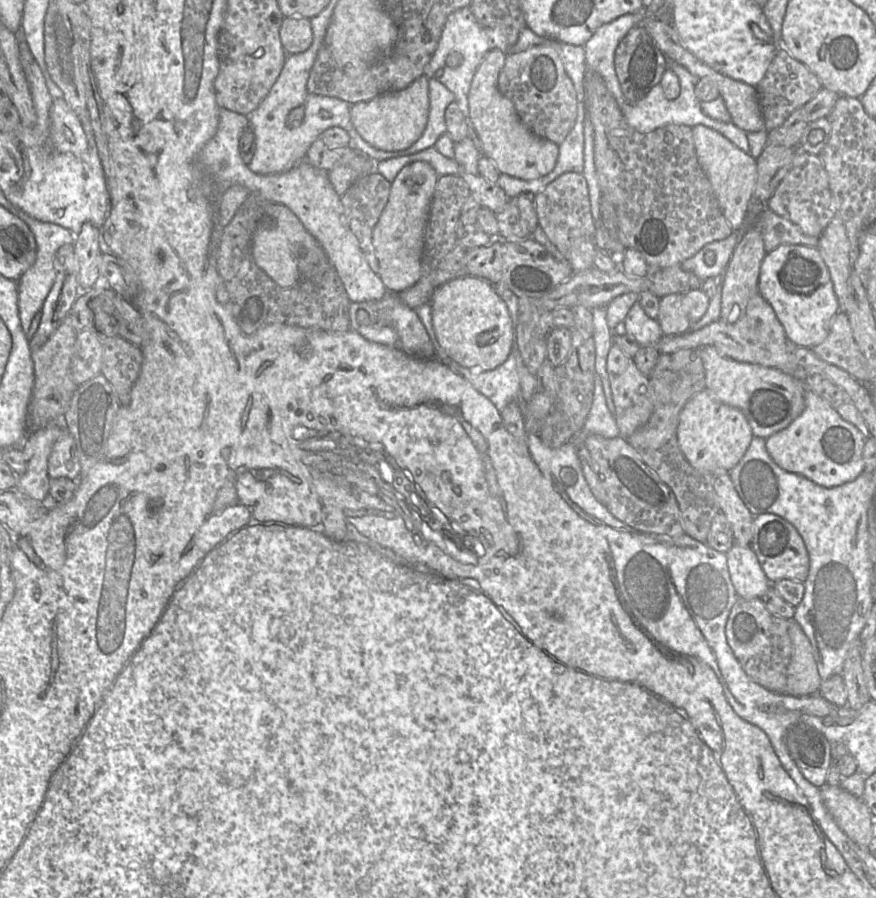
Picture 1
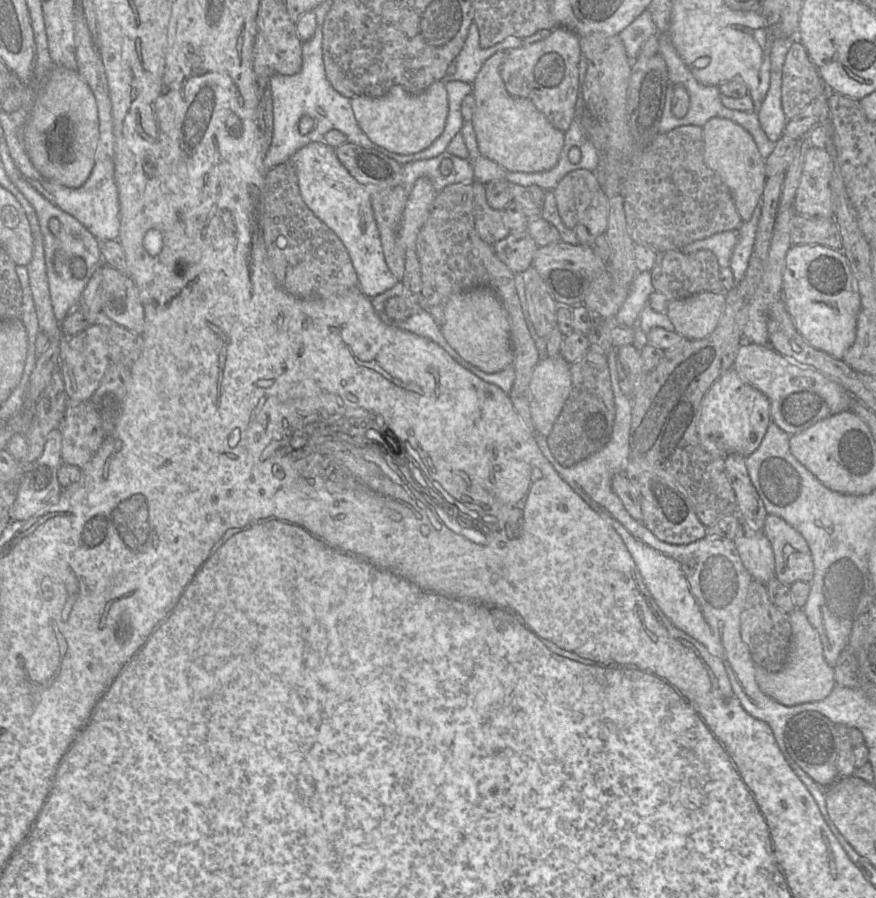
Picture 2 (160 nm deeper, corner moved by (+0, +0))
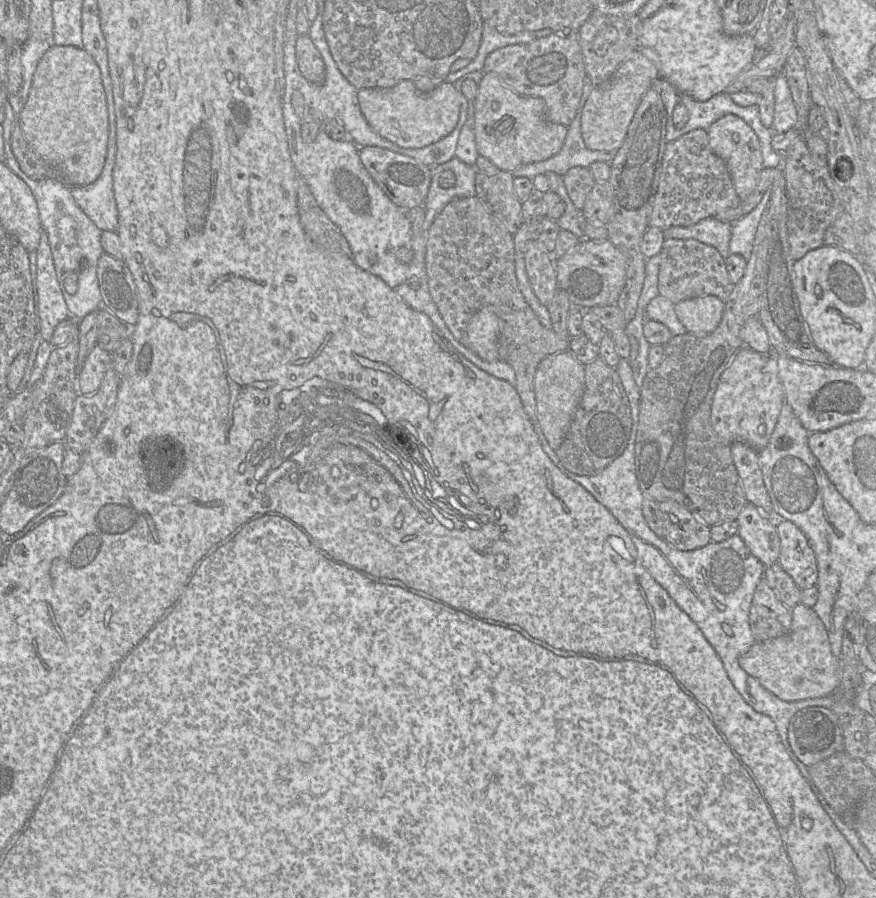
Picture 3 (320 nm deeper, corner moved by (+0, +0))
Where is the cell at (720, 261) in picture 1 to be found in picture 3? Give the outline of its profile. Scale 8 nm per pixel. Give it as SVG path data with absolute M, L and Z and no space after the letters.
M708 217L690 226L673 226L664 232L665 239L695 239L718 250L723 258L727 258L731 238L731 226L727 222Z

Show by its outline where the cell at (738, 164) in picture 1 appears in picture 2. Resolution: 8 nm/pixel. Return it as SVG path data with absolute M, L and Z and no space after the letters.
M721 118L709 119L703 130L703 159L727 186L742 222L751 218L764 188L765 159L760 155L753 137L737 123Z

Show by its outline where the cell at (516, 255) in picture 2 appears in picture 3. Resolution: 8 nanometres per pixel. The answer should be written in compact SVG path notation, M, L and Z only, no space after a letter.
M546 216L525 220L515 234L515 254L524 254L528 243L543 243L547 251L553 252L561 228L556 221Z

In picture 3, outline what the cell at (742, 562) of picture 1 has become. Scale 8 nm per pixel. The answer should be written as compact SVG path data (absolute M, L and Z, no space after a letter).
M746 503L736 521L737 534L764 566L778 562L780 539L776 526L770 522L768 516L755 505Z

